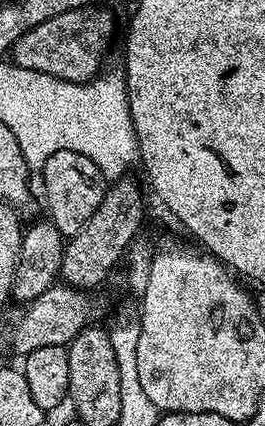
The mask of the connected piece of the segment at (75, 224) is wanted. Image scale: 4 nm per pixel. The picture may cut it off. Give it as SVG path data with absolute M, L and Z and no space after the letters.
M56 151L40 171L42 189L46 192L46 209L48 219L62 232L63 238L76 236L92 219L92 211L100 207L108 188L108 178L102 174L100 167L92 163L88 155L76 151Z

